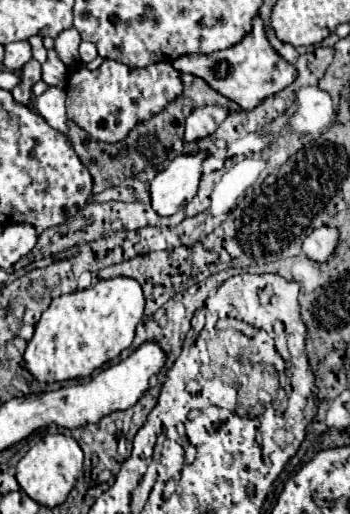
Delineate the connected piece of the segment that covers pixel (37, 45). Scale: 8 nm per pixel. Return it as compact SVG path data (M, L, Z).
M34 36L34 38L28 38L28 42L32 44L32 56L34 56L38 62L44 62L44 60L46 60L46 48L44 48L42 38Z

